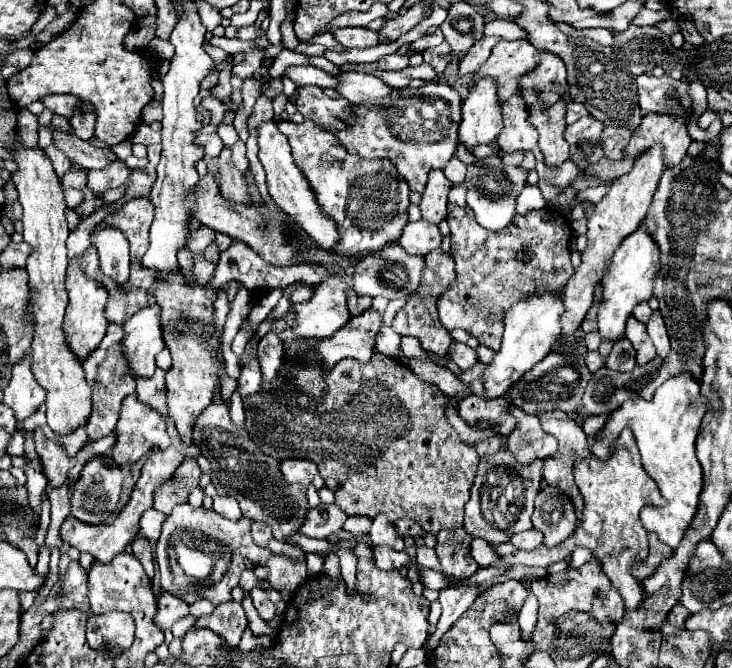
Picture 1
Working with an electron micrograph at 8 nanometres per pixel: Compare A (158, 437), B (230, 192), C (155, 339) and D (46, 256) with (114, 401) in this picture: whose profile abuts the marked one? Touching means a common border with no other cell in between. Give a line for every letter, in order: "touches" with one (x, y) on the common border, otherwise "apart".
A: touches (119, 410)
B: apart
C: touches (126, 362)
D: touches (91, 408)

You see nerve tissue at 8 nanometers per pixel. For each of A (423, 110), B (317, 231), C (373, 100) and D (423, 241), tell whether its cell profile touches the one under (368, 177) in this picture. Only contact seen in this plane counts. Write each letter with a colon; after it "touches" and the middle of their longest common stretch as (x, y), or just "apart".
A: touches (358, 154)
B: touches (309, 185)
C: apart
D: touches (401, 232)

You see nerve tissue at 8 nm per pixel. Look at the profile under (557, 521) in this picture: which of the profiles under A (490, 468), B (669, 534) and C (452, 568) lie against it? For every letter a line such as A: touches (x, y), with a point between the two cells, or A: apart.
A: touches (533, 509)
B: apart
C: apart

